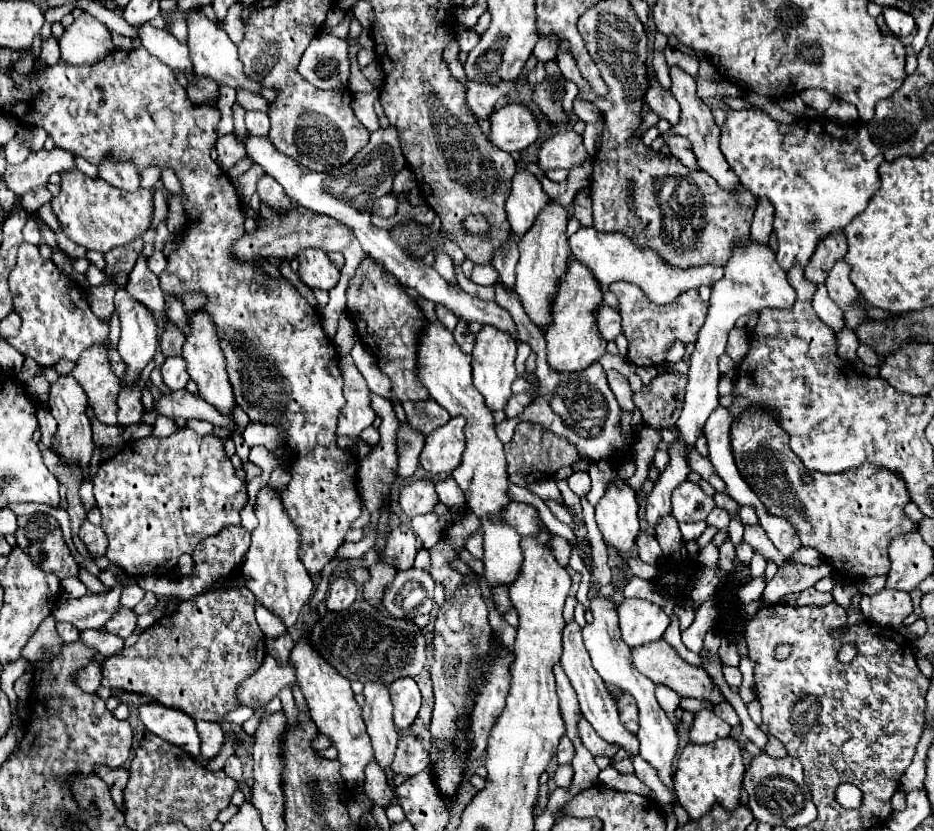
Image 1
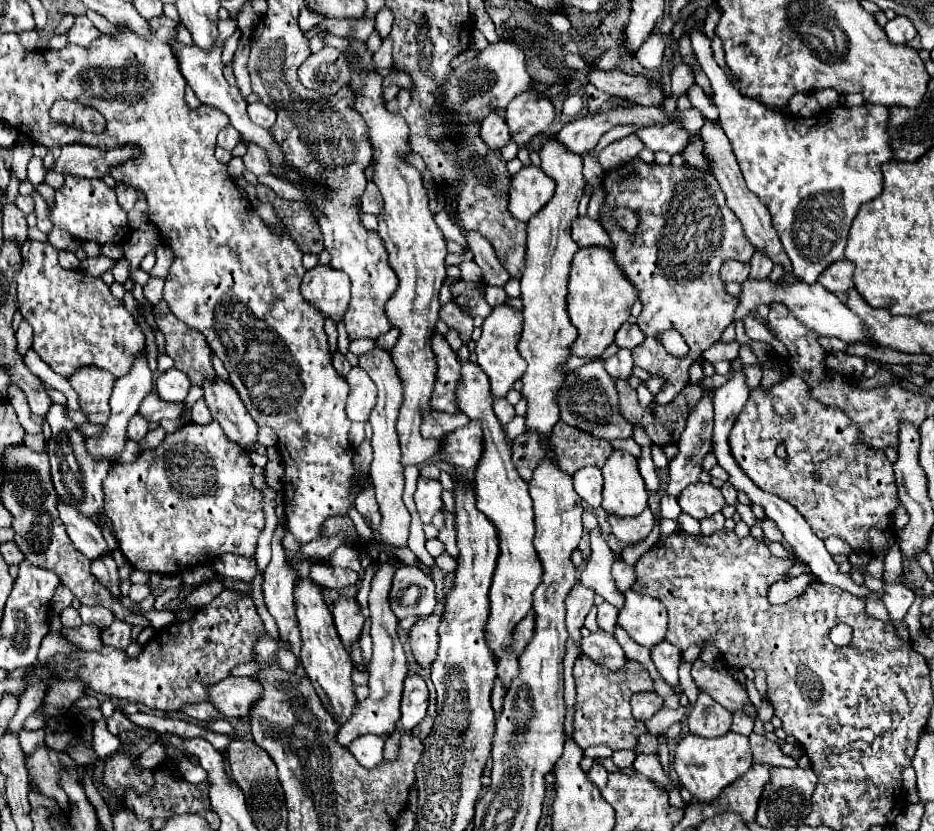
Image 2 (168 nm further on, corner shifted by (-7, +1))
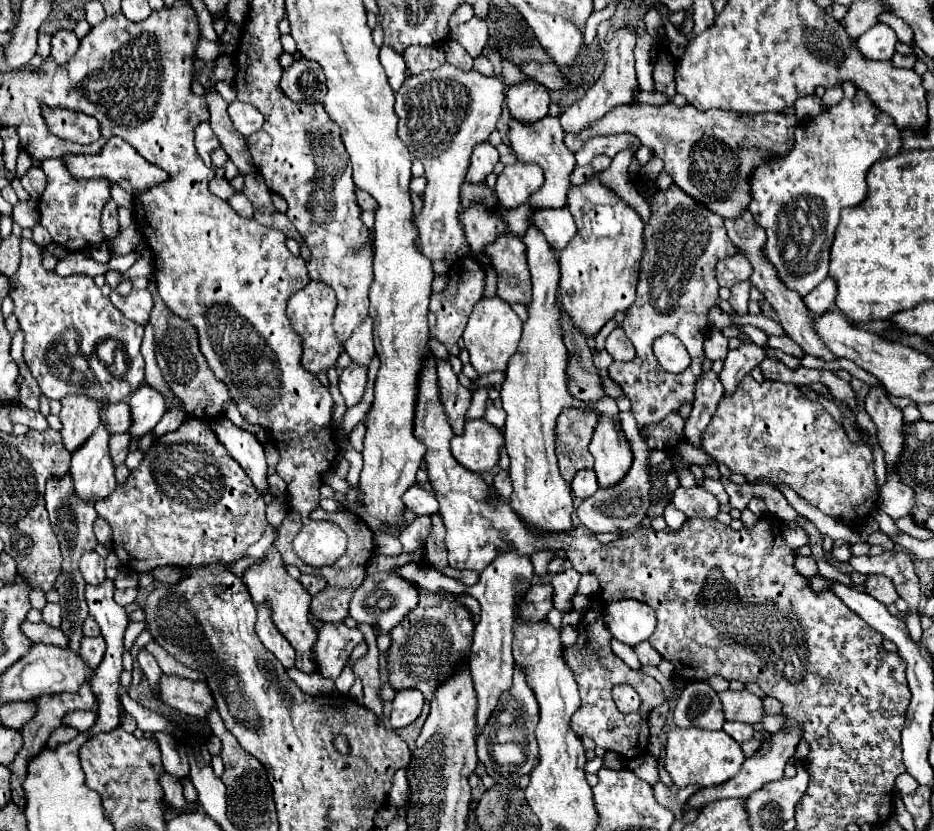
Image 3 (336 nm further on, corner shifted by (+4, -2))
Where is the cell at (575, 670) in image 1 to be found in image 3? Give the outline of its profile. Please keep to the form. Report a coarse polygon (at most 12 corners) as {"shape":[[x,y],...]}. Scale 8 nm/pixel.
{"shape":[[570,567],[554,575],[554,609],[572,611],[580,573]]}

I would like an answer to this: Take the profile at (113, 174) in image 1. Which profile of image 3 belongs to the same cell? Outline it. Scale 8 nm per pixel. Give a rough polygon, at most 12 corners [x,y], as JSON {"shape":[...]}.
{"shape":[[114,199],[104,205],[102,227],[106,239],[118,235],[118,205]]}

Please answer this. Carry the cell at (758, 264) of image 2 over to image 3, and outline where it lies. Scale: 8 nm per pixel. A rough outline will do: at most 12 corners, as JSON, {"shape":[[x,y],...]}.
{"shape":[[750,281],[732,287],[730,305],[738,315],[748,313]]}

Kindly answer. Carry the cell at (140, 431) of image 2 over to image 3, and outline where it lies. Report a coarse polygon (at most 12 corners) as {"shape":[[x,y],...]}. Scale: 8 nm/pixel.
{"shape":[[130,433],[110,437],[112,461],[124,463],[130,451]]}

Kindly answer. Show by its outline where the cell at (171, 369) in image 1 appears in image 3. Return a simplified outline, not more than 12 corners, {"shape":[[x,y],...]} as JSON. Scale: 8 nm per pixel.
{"shape":[[146,383],[132,393],[132,437],[152,431],[168,407]]}

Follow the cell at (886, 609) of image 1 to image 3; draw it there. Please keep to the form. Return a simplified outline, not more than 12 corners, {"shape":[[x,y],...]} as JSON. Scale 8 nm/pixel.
{"shape":[[870,575],[866,593],[886,607],[898,599],[892,581]]}

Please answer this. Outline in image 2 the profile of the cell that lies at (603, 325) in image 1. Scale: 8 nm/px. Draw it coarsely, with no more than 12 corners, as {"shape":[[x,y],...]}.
{"shape":[[623,324],[615,334],[619,348],[637,348],[645,336],[637,324]]}

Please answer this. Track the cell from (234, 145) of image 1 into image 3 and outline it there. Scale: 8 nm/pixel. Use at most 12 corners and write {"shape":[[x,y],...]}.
{"shape":[[208,123],[196,127],[196,149],[204,163],[218,147],[214,131]]}

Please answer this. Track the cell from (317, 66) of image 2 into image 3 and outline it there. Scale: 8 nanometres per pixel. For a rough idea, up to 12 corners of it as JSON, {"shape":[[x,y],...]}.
{"shape":[[308,59],[284,71],[280,87],[292,101],[322,103],[322,67]]}

